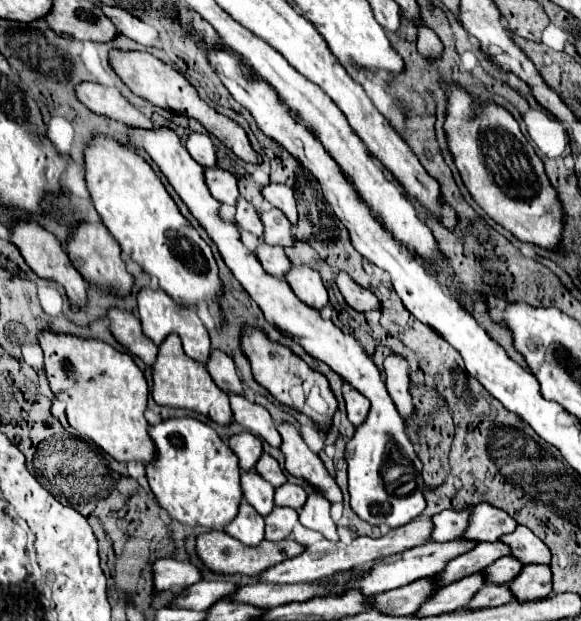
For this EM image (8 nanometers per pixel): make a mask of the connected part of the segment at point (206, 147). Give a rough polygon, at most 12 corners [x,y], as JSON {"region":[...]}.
{"region":[[190,132],[186,150],[200,166],[216,166],[208,134]]}

